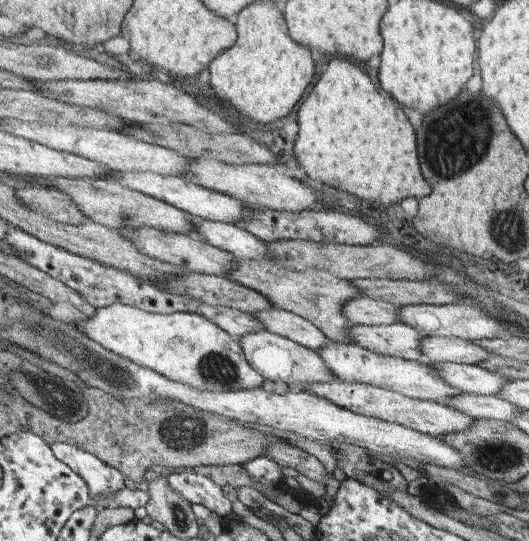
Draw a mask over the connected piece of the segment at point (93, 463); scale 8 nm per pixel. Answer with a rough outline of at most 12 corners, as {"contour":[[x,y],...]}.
{"contour":[[64,442],[50,447],[89,486],[91,501],[126,487],[127,477]]}

